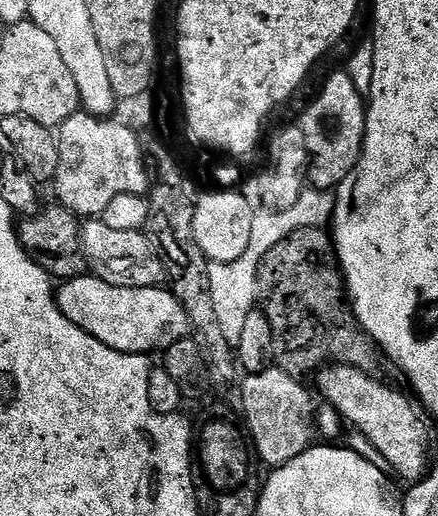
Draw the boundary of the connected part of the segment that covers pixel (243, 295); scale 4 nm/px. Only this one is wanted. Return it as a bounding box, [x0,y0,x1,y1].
[210,189,336,345]

